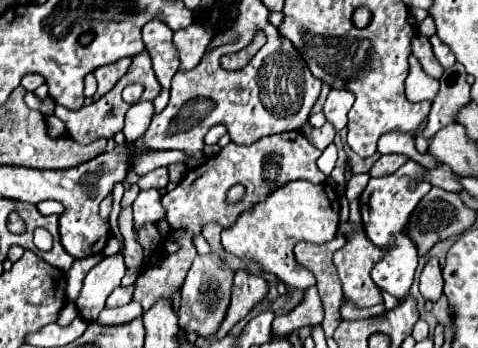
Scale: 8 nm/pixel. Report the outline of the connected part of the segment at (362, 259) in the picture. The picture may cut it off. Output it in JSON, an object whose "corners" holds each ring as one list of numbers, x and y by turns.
{"corners":[[359,200,350,201,350,223,354,225,354,231,346,235,346,245,334,253,334,265,336,265,338,277,342,281,344,299,354,303,356,307,372,307,372,305,384,303,380,287,376,287,376,283,372,283,372,277,370,277,372,263,376,263,376,259,380,259,380,251,376,251,376,247,372,247,372,241,364,235]]}

